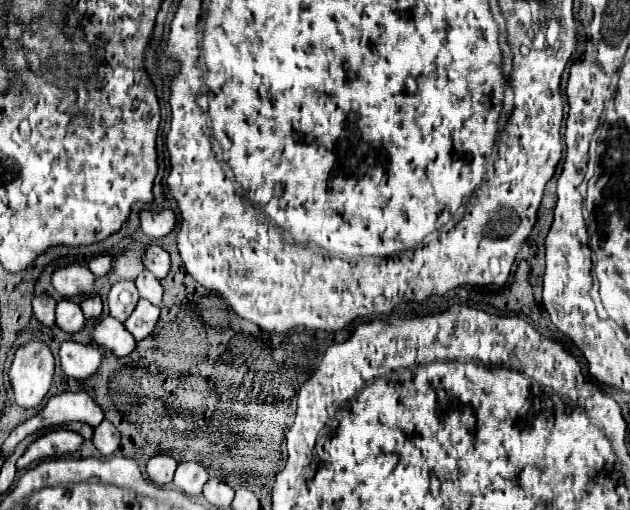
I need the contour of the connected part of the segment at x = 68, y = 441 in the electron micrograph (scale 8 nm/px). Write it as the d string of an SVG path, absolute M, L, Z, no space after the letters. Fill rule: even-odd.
M67 429L49 431L29 445L29 449L19 457L17 469L25 469L33 461L61 457L65 453L75 453L81 447L81 443L83 443L83 437L75 431L67 431Z

